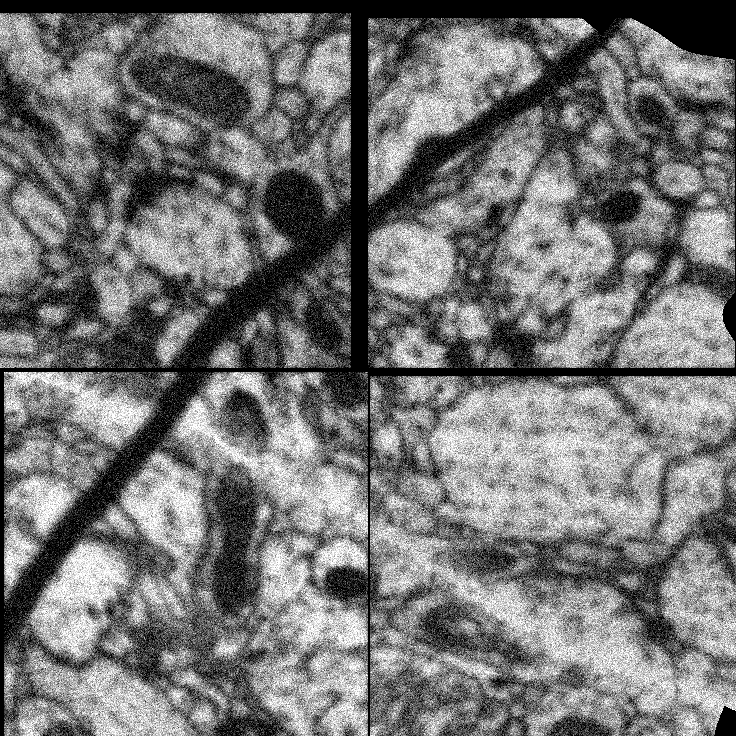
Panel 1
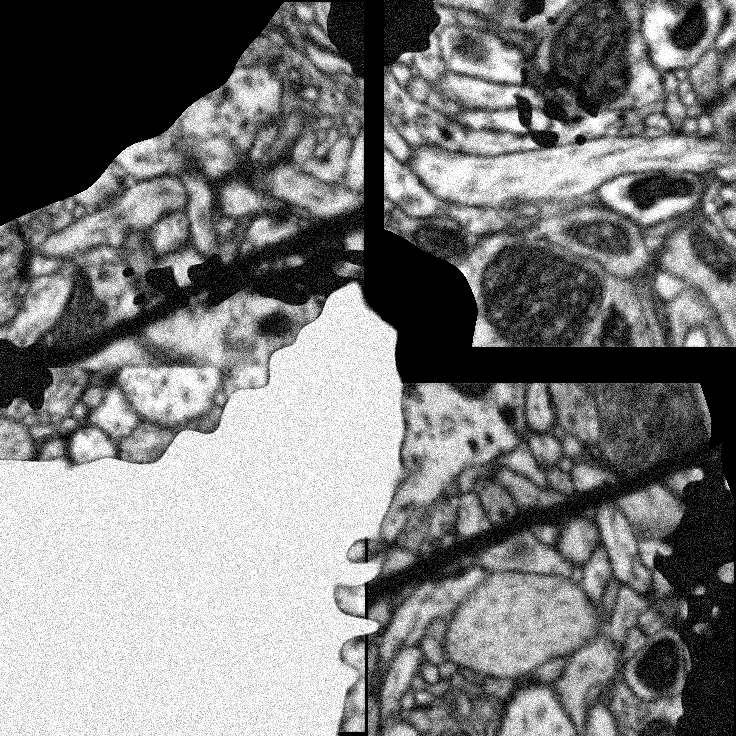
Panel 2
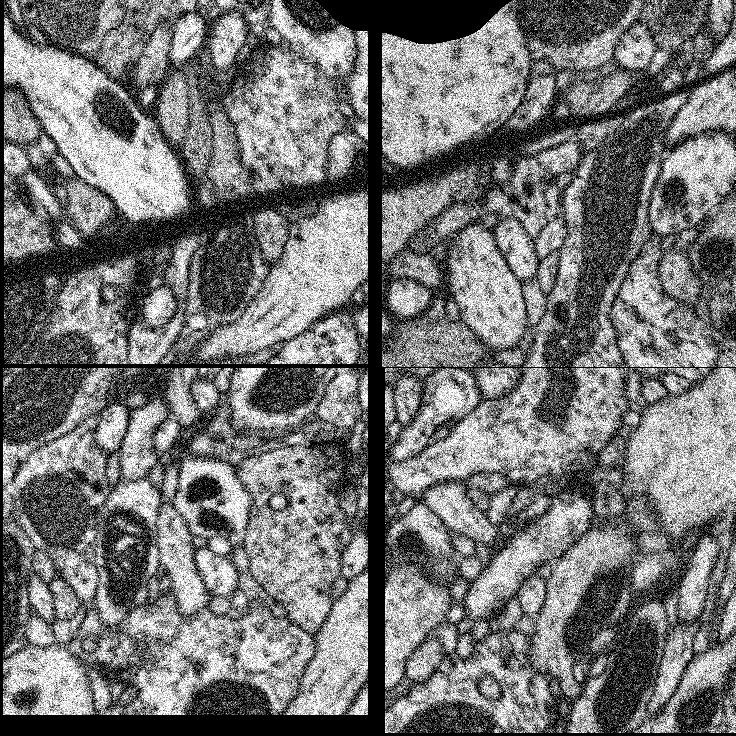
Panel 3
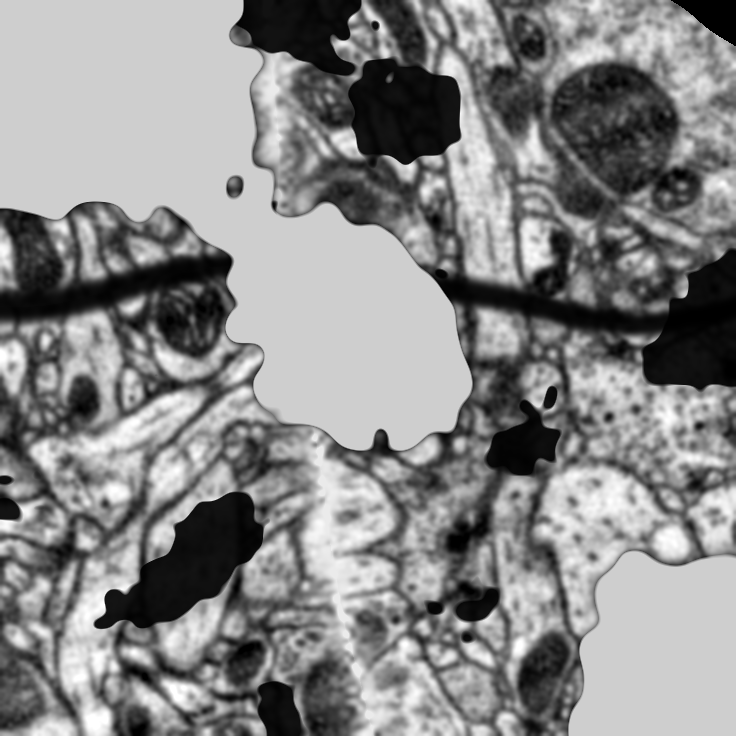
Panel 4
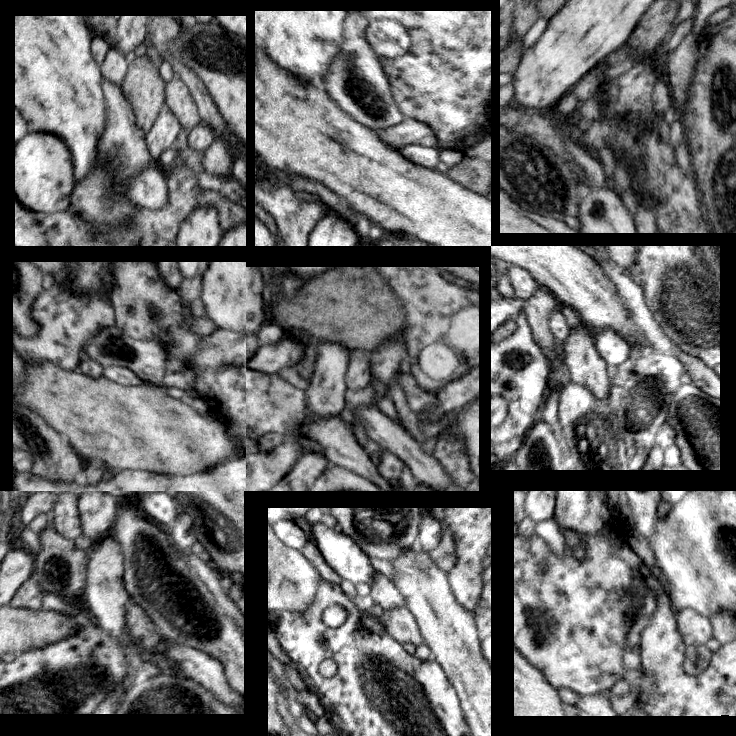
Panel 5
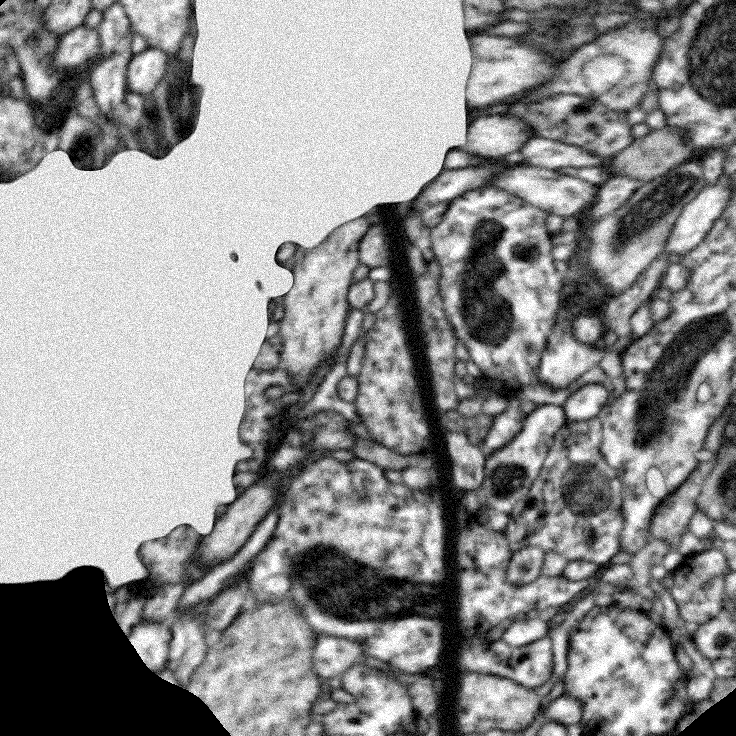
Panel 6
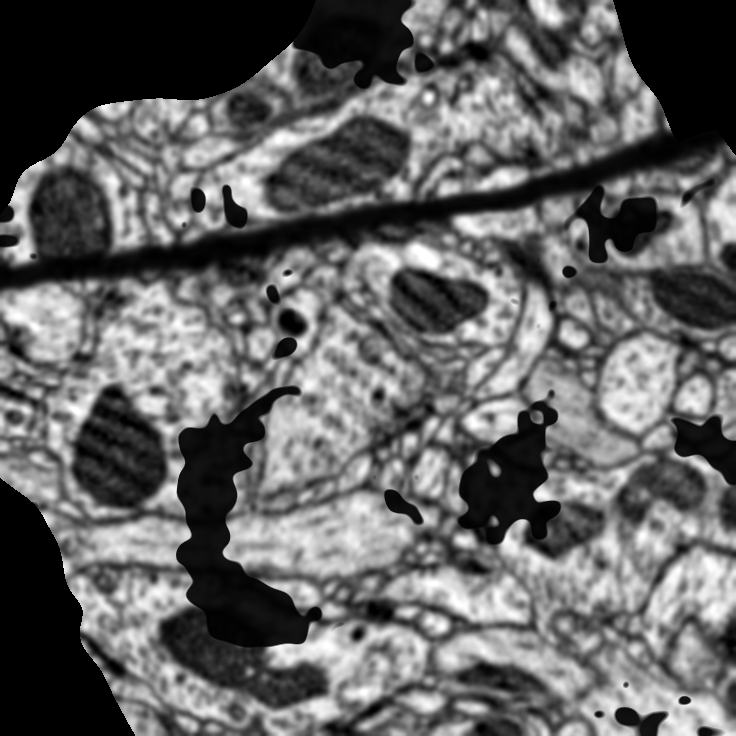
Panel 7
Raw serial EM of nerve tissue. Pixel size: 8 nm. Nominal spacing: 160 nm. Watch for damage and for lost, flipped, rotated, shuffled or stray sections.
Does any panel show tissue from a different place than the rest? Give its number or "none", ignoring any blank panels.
1

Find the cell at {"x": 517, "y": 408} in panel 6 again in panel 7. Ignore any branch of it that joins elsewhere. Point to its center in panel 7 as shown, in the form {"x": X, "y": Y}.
{"x": 300, "y": 256}

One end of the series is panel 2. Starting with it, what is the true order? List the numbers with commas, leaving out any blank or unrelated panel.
2, 4, 5, 3, 7, 6

